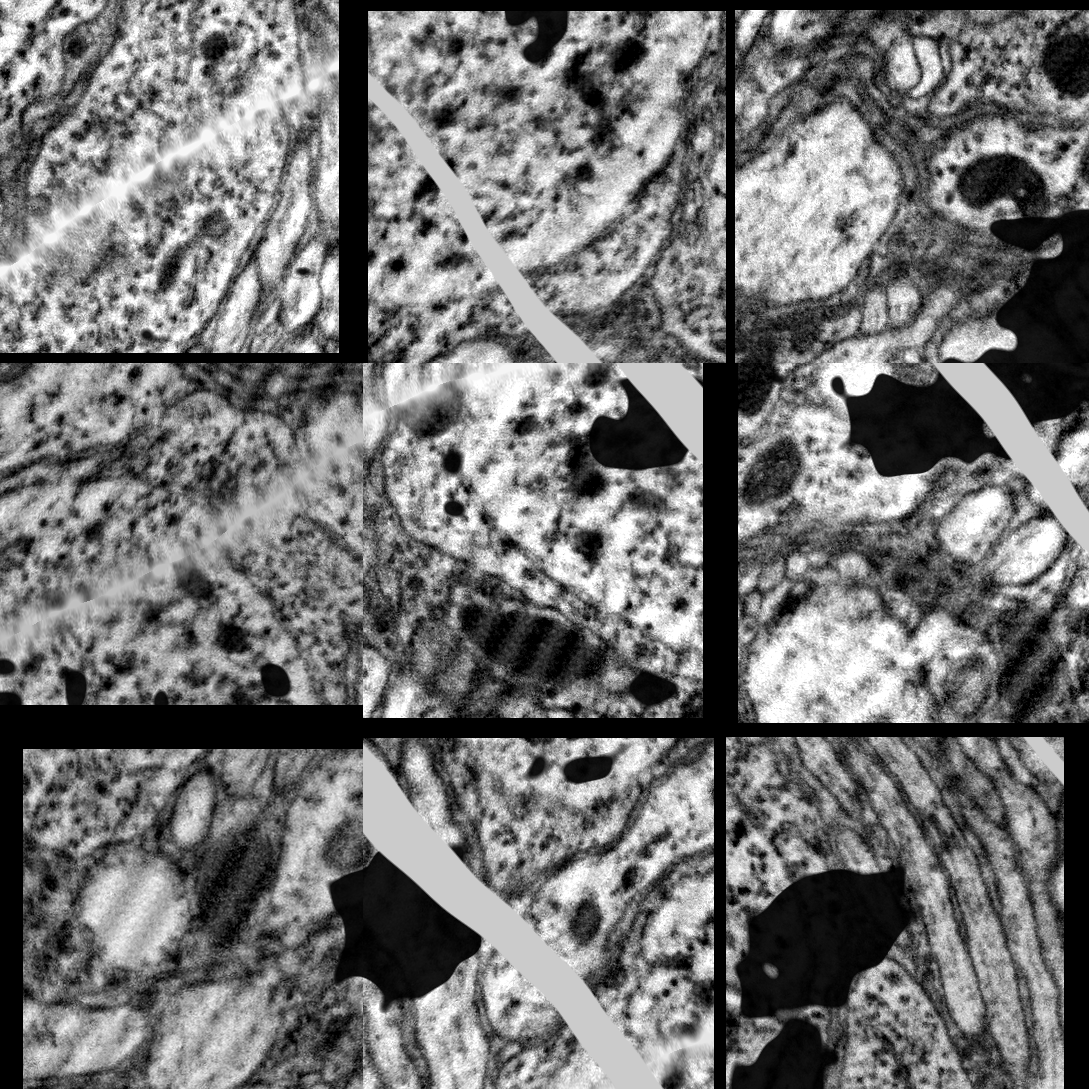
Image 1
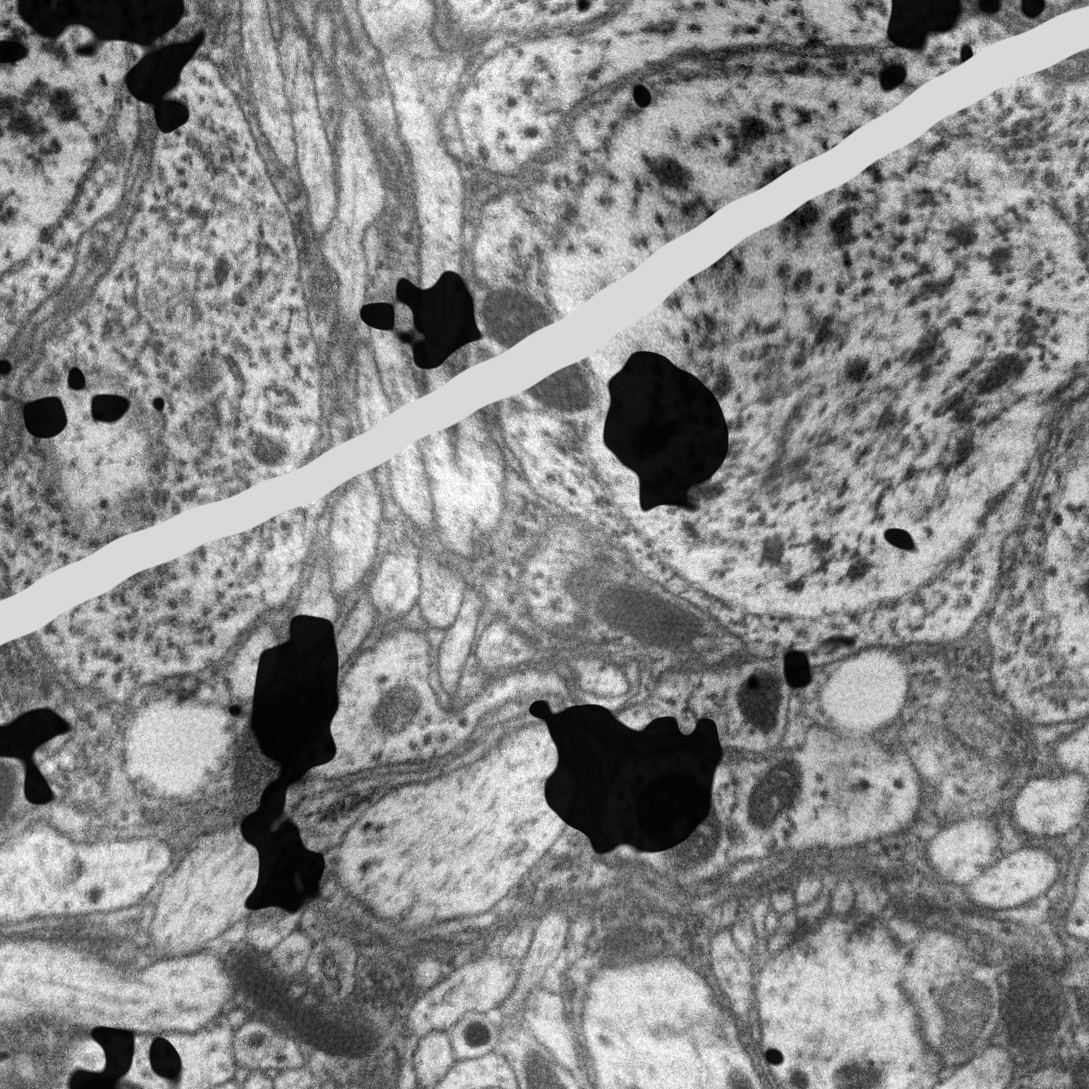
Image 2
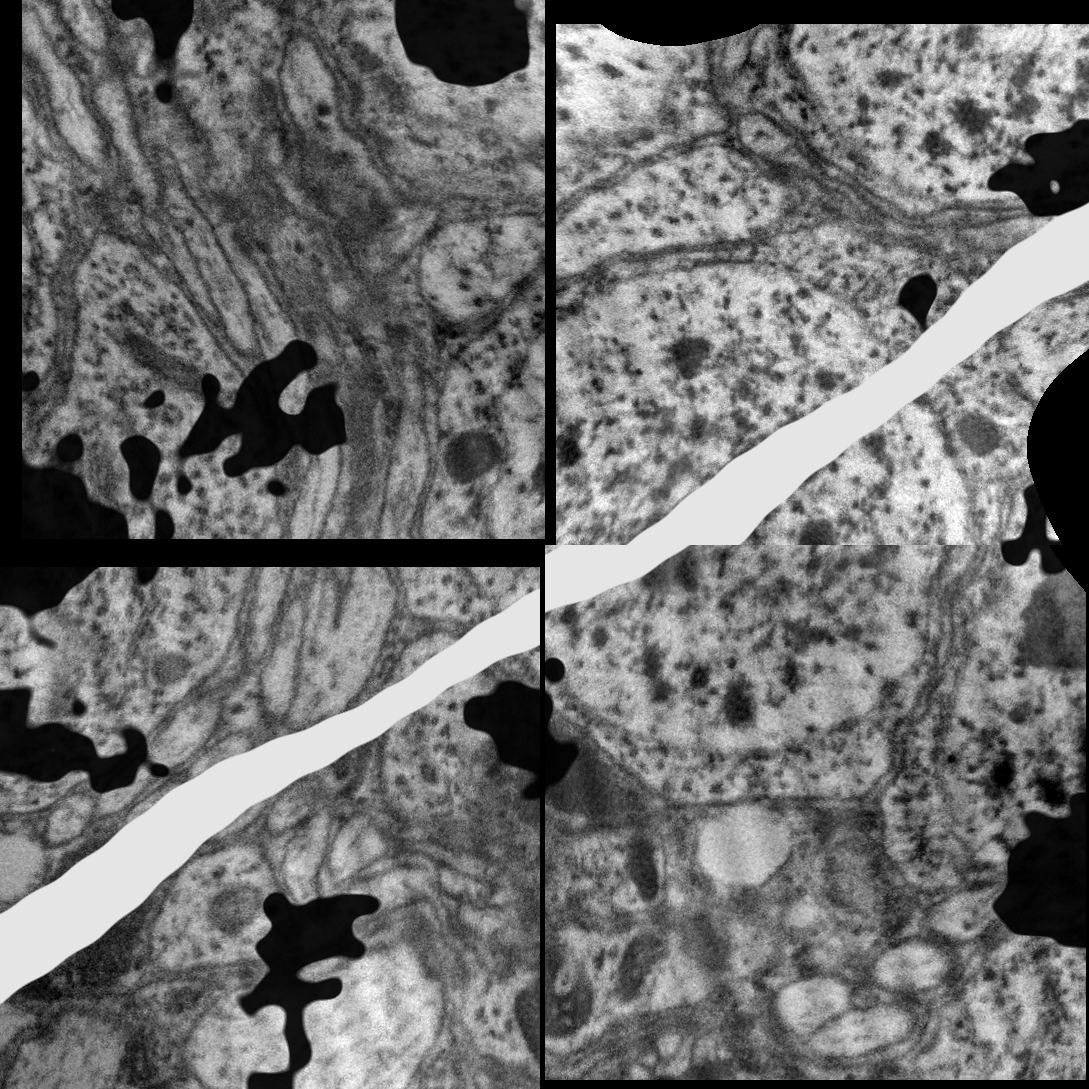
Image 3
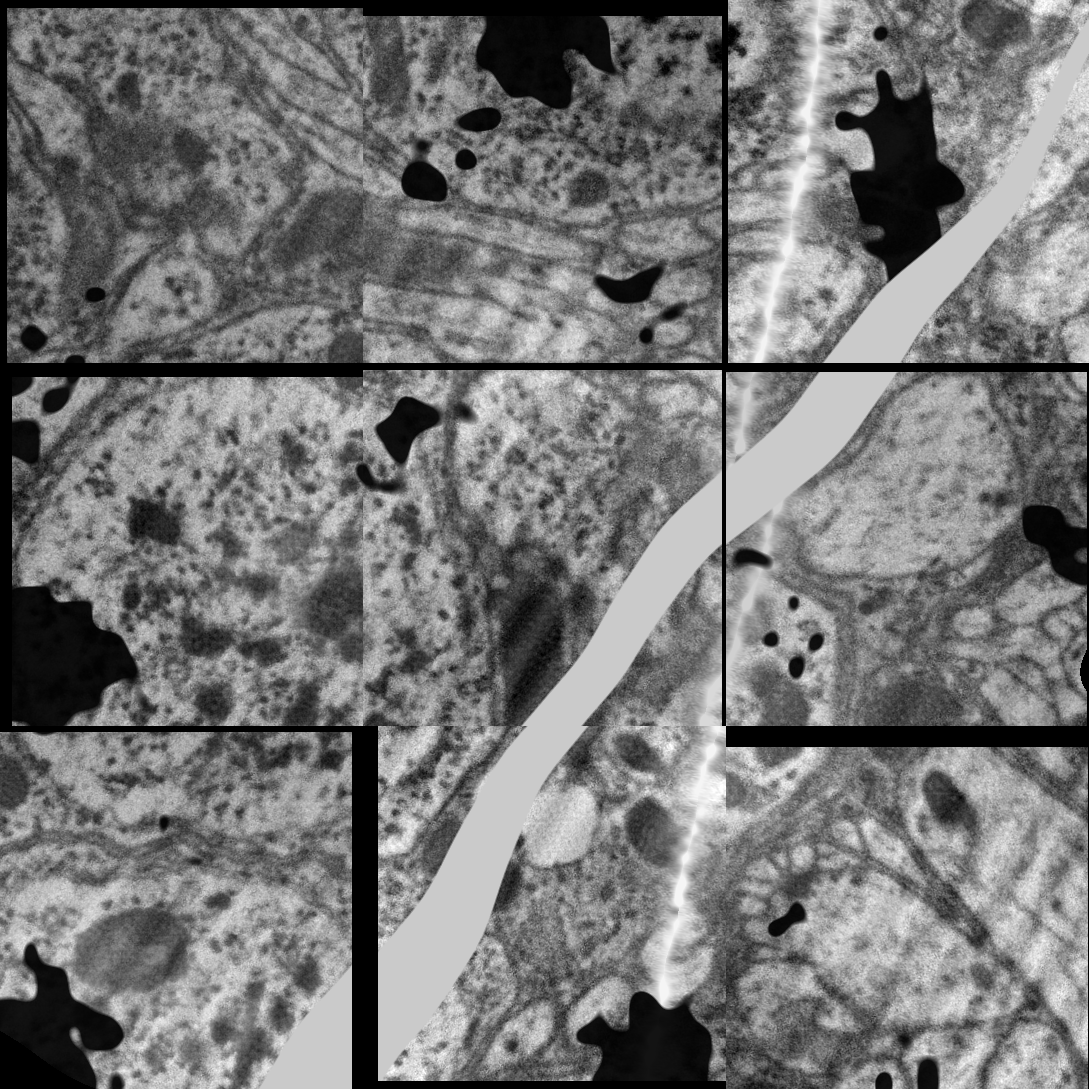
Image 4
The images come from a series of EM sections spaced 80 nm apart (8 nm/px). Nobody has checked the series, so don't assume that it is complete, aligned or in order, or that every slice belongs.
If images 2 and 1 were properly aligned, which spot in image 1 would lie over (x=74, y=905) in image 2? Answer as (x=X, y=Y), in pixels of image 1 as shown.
(x=53, y=1075)

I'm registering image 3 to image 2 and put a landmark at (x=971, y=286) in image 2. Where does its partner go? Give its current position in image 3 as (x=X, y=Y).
(x=853, y=475)

